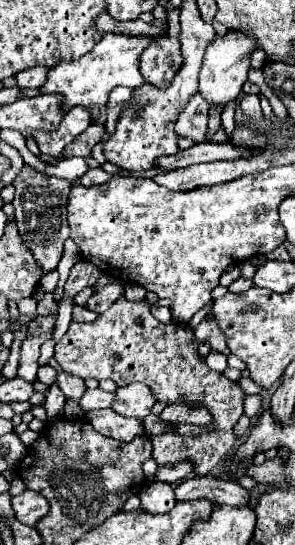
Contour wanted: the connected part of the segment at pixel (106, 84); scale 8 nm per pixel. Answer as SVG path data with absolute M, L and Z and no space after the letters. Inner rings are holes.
M105 34L101 42L83 58L75 62L59 62L49 70L47 82L41 86L41 92L59 92L65 96L63 108L65 112L73 106L91 106L91 104L105 104L109 92L115 86L139 88L143 86L143 76L139 72L139 58L143 50L155 38L139 38L139 36L125 36L125 34Z

